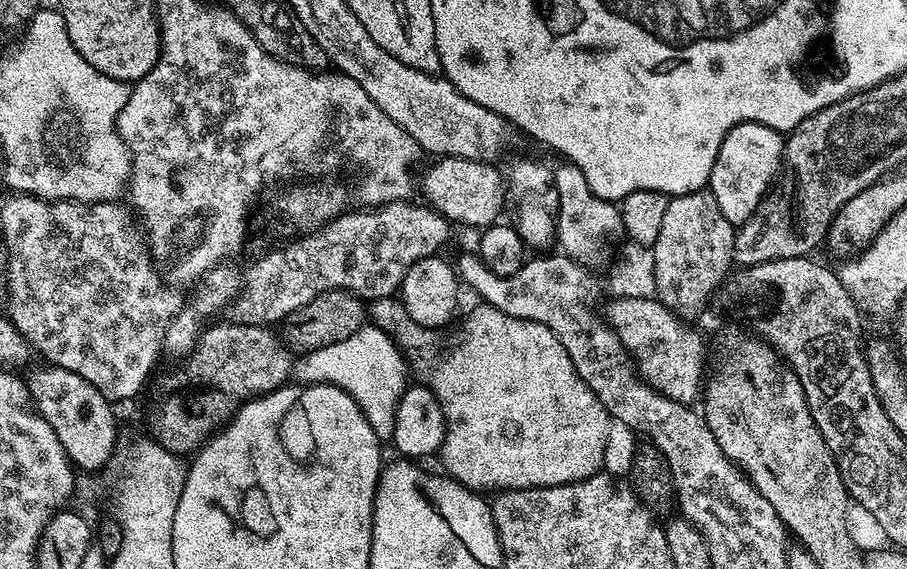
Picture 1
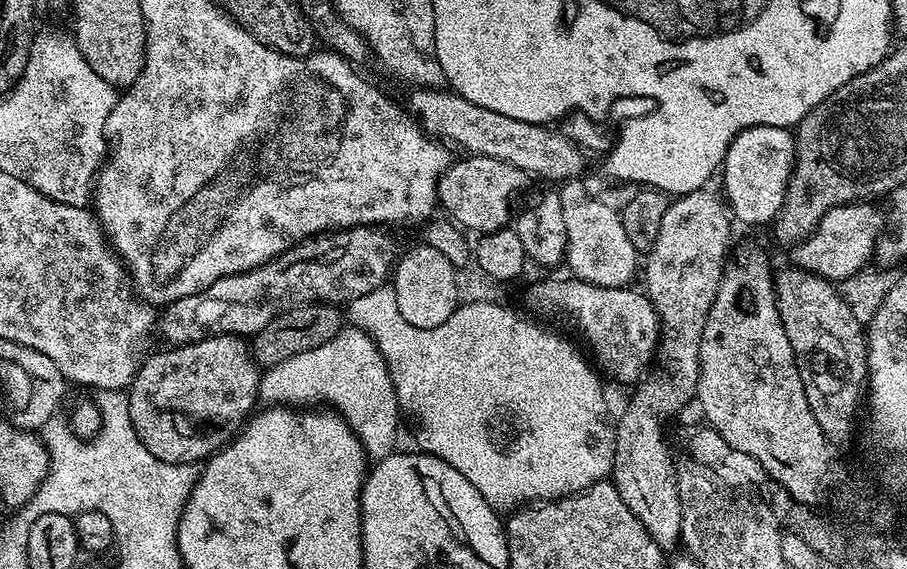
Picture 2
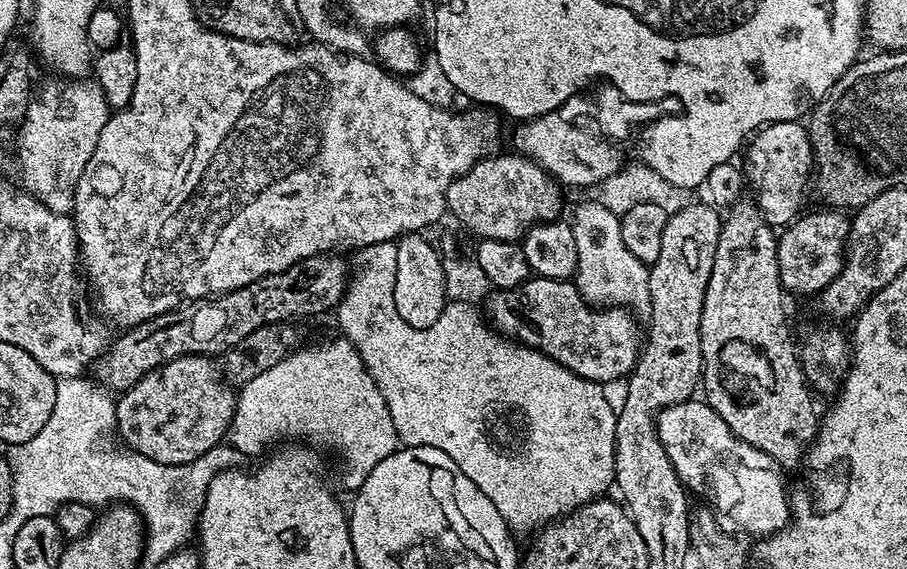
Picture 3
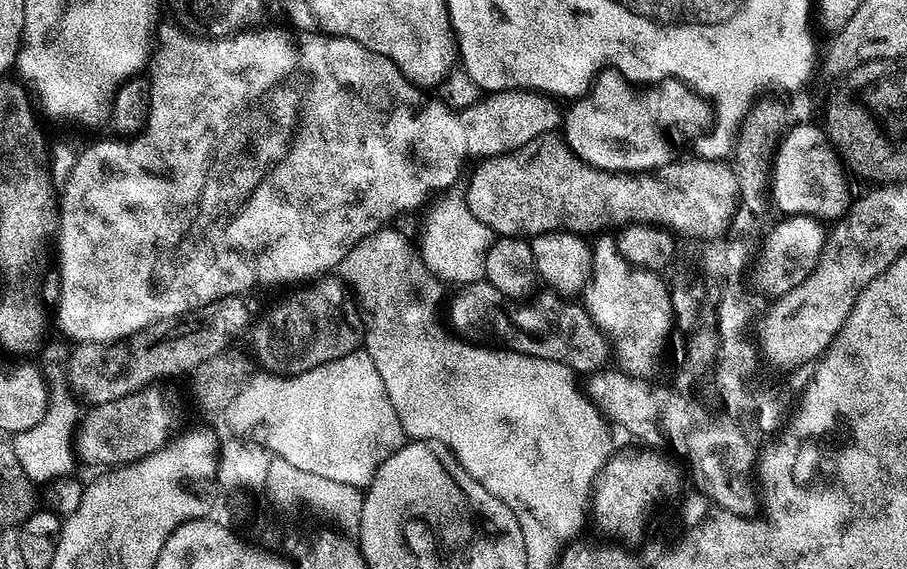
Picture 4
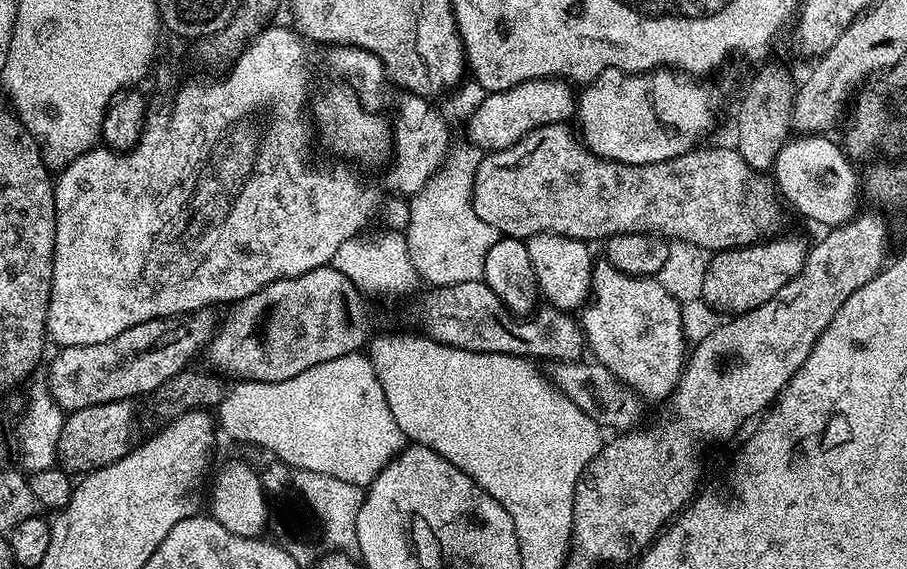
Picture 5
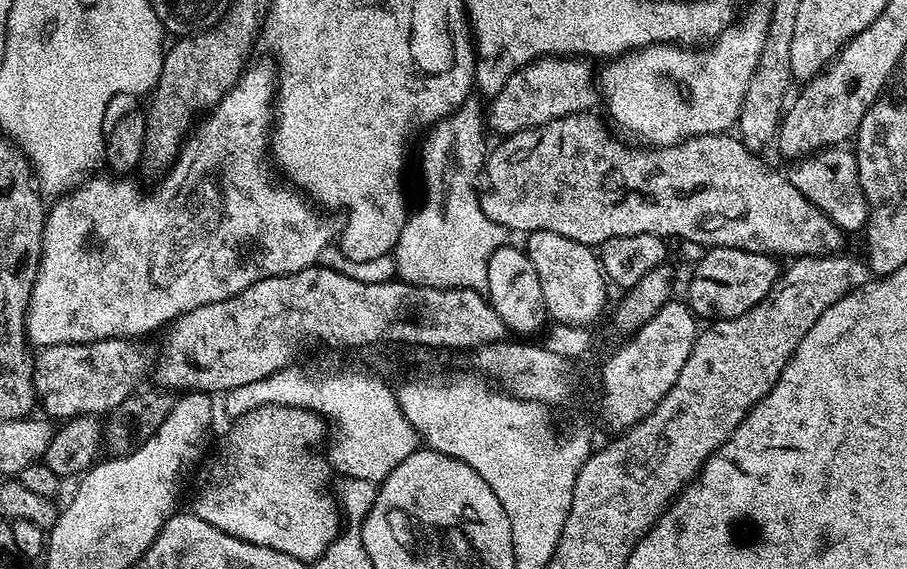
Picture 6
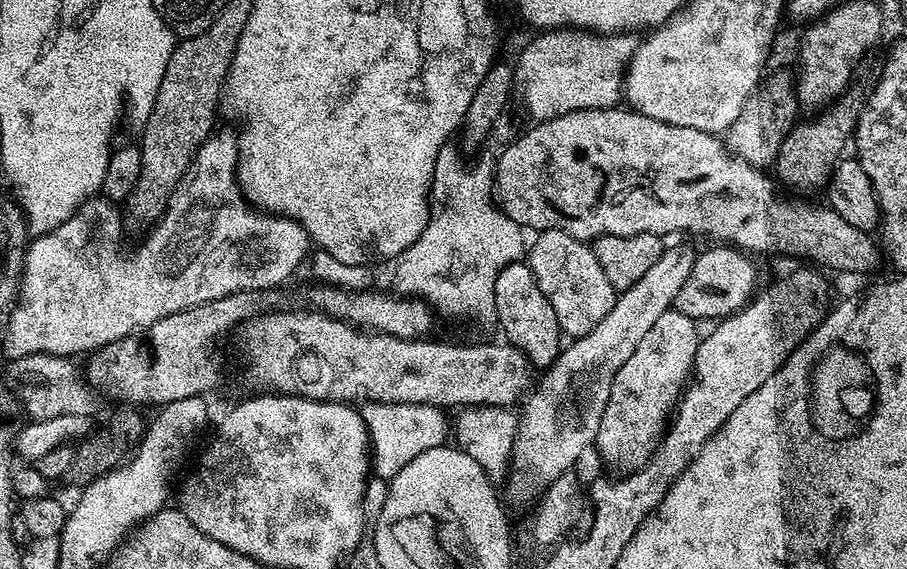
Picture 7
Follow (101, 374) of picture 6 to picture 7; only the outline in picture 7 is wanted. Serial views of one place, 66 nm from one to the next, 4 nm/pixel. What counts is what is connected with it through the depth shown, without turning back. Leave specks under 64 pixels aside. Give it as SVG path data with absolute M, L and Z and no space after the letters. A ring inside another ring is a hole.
M39 352L29 356L17 356L11 363L13 378L20 384L28 384L24 389L19 389L18 395L29 421L58 418L62 414L95 417L98 393L88 383L81 365L79 368L75 359Z

